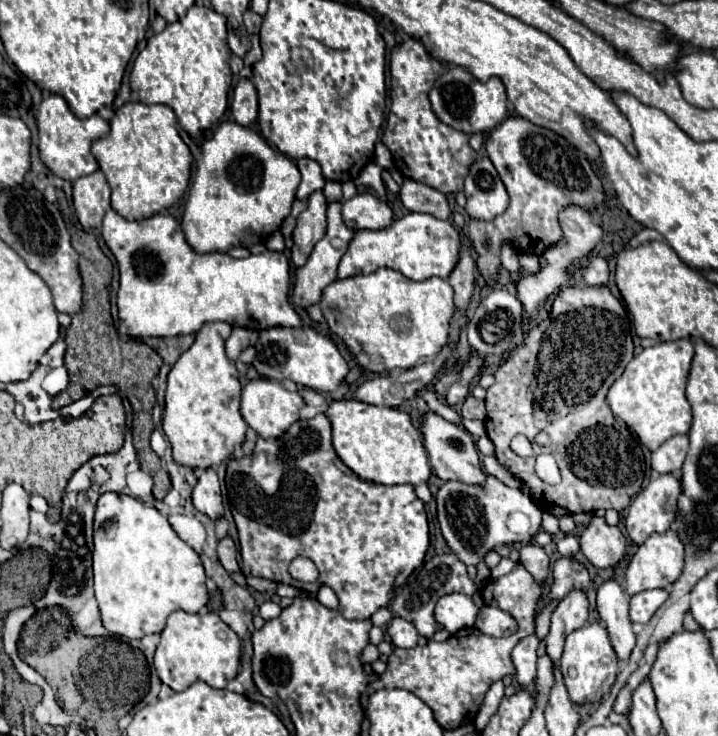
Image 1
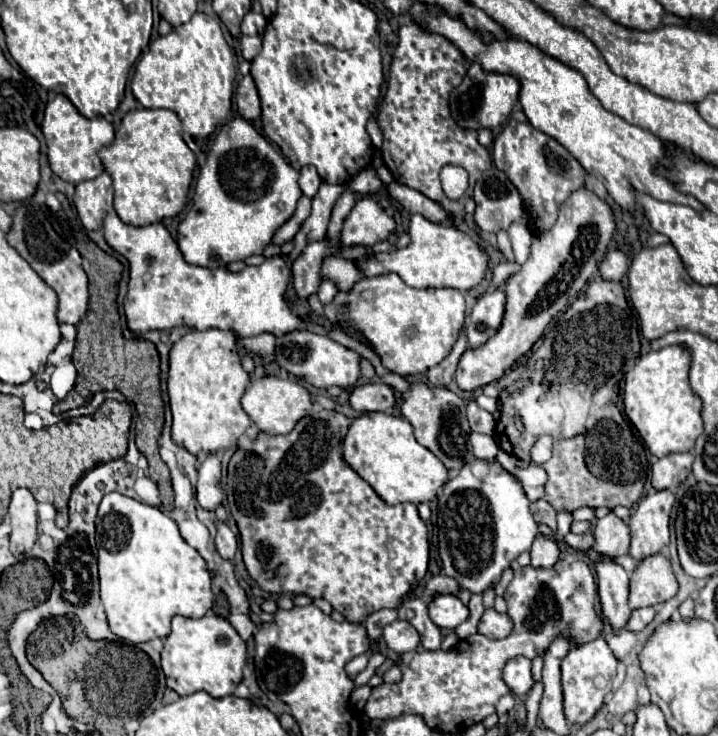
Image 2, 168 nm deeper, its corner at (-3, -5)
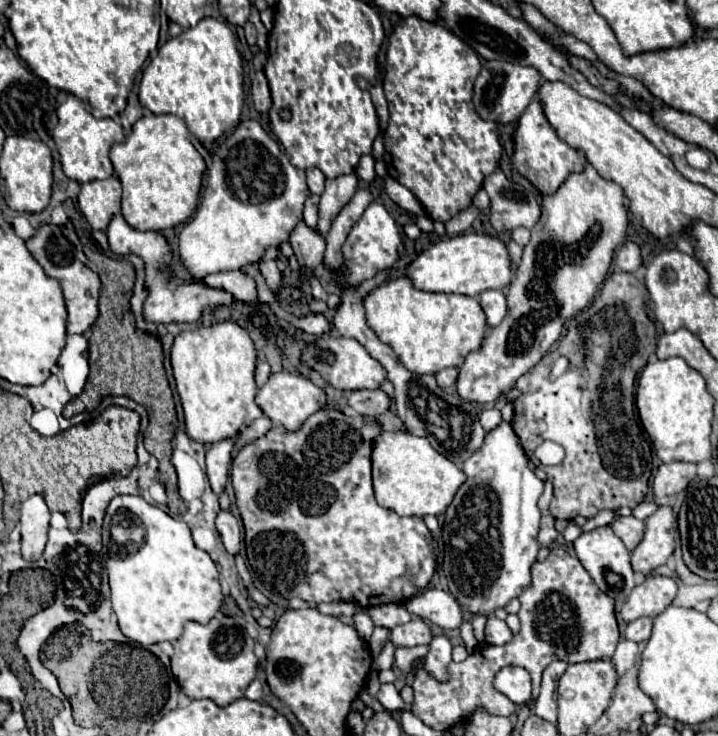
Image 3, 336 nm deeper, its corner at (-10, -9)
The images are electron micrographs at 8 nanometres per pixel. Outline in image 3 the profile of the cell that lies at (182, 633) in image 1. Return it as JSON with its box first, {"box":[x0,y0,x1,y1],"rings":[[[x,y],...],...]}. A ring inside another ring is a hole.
{"box":[172,612,258,706],"rings":[[[218,612],[208,624],[188,622],[184,634],[174,640],[172,674],[188,698],[208,698],[218,706],[244,696],[248,684],[256,676],[258,658],[254,656],[254,640],[236,626],[236,620]]]}

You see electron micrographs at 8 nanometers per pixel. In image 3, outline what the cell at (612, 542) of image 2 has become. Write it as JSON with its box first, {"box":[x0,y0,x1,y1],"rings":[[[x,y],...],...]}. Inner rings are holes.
{"box":[610,516,646,550],"rings":[[[616,516],[610,526],[628,550],[634,550],[640,544],[640,540],[644,536],[644,530],[646,530],[644,520],[638,520],[634,516]]]}

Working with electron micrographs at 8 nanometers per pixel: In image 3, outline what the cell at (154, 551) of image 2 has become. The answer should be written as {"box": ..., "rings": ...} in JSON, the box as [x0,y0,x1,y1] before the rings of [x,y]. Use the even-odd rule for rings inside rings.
{"box":[102,496,224,646],"rings":[[[116,496],[102,524],[102,544],[108,556],[112,608],[124,636],[150,646],[164,640],[176,640],[188,620],[208,624],[220,610],[224,596],[218,582],[218,570],[212,558],[192,542],[186,522],[168,516],[164,510],[148,504],[142,496]],[[112,526],[142,526],[144,542],[118,548],[110,538]]]}

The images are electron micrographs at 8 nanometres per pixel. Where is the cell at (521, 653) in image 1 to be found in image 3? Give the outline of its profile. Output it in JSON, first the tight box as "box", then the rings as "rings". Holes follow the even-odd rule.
{"box":[494,666,532,704],"rings":[[[516,666],[502,668],[494,678],[494,688],[504,696],[508,696],[514,704],[522,704],[530,698],[530,690],[532,690],[530,674],[526,674],[526,670]]]}

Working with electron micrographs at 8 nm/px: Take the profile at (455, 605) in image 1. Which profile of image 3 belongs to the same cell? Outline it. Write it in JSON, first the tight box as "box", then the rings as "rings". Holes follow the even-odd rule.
{"box":[404,588,462,630],"rings":[[[428,588],[422,594],[412,596],[410,600],[404,602],[404,608],[414,616],[420,616],[424,620],[438,624],[444,630],[460,628],[462,624],[460,604],[450,592],[444,592],[438,588]]]}

